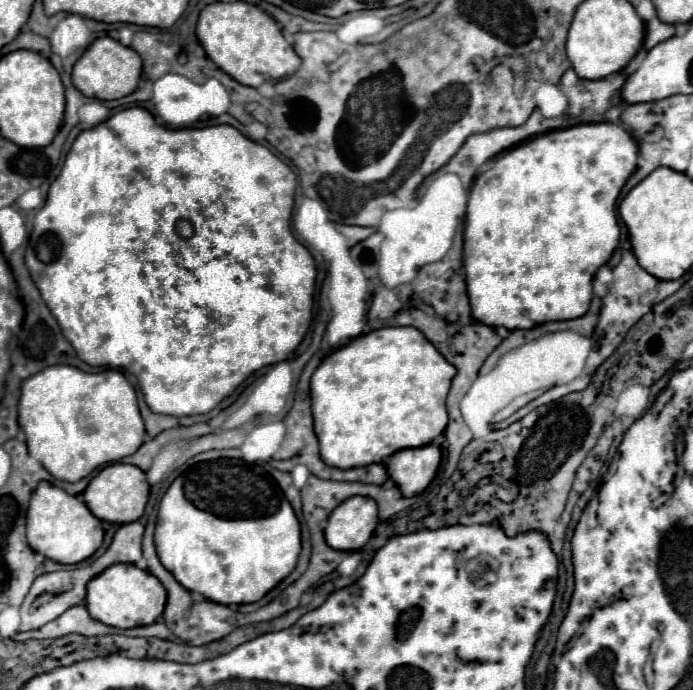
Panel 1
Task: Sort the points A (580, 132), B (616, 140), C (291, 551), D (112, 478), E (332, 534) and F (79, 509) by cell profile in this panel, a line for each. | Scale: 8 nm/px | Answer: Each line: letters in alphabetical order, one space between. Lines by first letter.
A B
C
D
E
F

